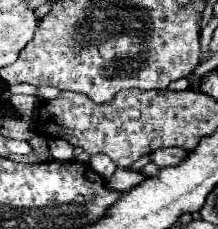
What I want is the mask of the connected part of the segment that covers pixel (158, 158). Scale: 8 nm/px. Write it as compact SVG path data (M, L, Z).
M170 147L170 149L158 149L158 151L154 151L152 161L154 161L158 167L176 167L176 165L180 165L186 157L188 157L188 151Z

